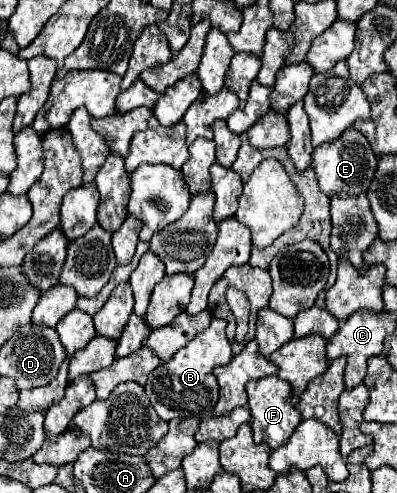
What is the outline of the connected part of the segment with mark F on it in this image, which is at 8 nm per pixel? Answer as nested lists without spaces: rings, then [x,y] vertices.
[[[265,376],[261,380],[247,382],[247,394],[255,442],[267,442],[271,450],[283,446],[301,422],[301,412],[297,410],[297,398],[291,394],[291,384],[279,376]]]

